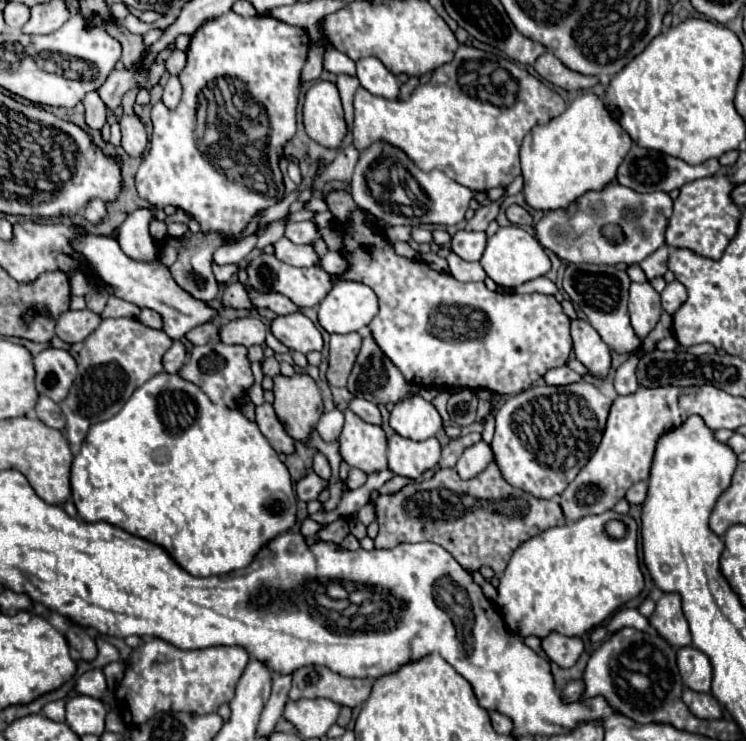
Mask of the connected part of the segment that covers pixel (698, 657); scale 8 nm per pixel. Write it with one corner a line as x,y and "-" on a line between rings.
693,646
677,650
677,666
683,684
695,692
711,692
711,664
709,658

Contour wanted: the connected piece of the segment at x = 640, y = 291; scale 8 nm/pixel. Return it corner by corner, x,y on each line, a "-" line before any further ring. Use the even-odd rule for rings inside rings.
633,282
629,290
631,326
639,338
647,336
661,316
661,300
649,282

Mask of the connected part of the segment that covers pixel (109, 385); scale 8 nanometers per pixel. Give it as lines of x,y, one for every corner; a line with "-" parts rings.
107,318
85,342
73,344
69,352
79,366
79,376
67,398
59,402
59,408
67,418
67,440
73,446
81,446
95,422
113,418
123,408
123,402
127,402
143,382
161,374
161,356
171,348
171,344
173,340
163,330
147,328
135,318

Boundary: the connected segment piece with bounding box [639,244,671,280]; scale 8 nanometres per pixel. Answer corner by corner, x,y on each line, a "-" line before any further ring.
663,244
659,250
655,250
651,256
647,256
647,258
639,264
649,280
659,278
659,276
665,276
665,272
669,270
669,266
667,266
669,250
671,250
671,248
669,248
667,244

